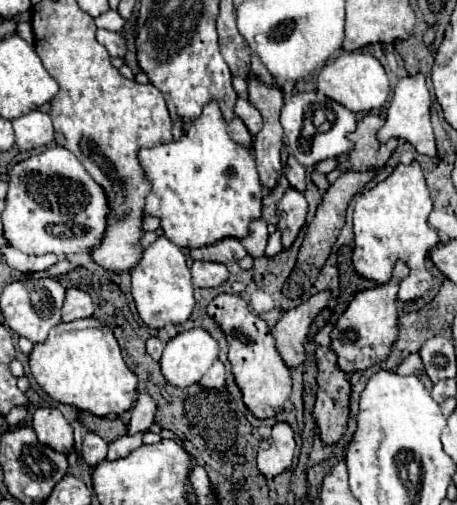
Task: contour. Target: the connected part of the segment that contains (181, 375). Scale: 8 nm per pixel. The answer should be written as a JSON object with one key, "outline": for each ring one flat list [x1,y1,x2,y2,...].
{"outline":[[197,327,175,335,163,349,161,371,171,385,189,387,197,383,219,355,219,343,209,331]]}

